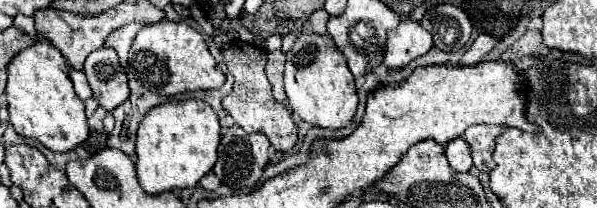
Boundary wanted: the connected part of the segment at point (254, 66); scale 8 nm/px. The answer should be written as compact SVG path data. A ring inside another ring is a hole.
M230 44L224 50L224 64L228 66L230 74L234 76L234 90L222 100L224 110L236 120L238 126L242 126L246 132L262 132L268 136L270 144L280 150L288 152L294 148L298 136L298 128L292 122L290 112L286 110L284 104L276 102L272 96L272 88L266 80L264 66L266 66L266 54L260 48L248 46L248 44Z

